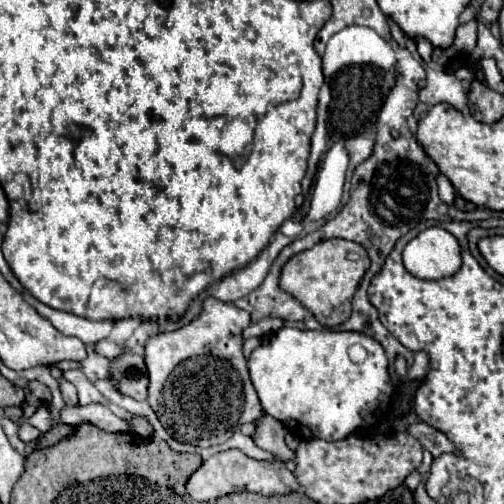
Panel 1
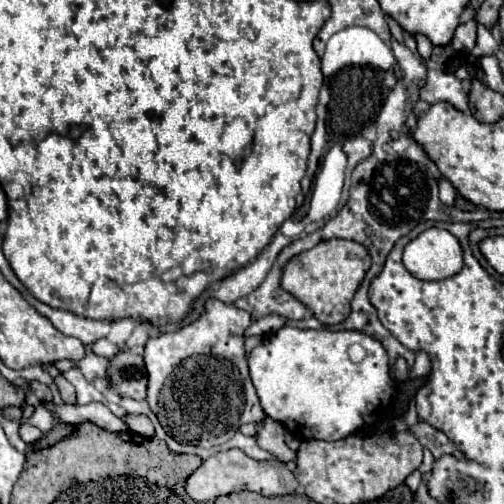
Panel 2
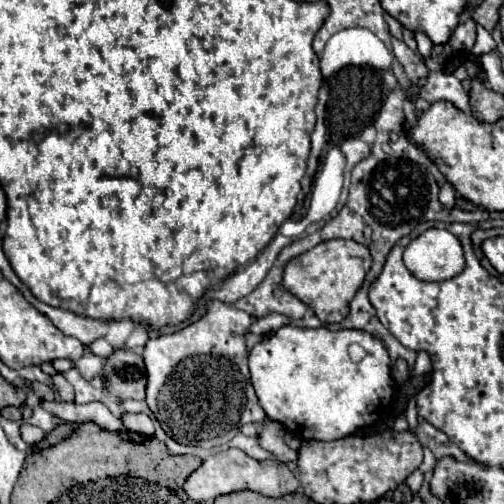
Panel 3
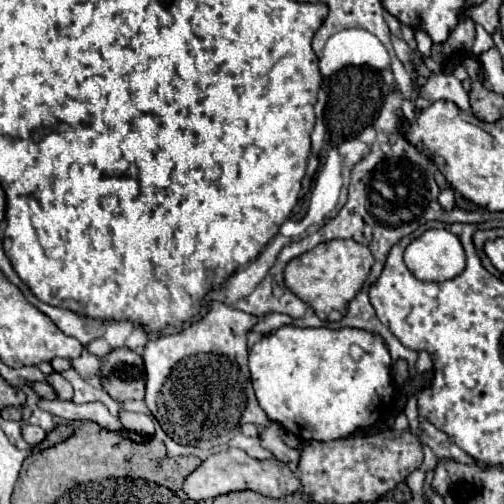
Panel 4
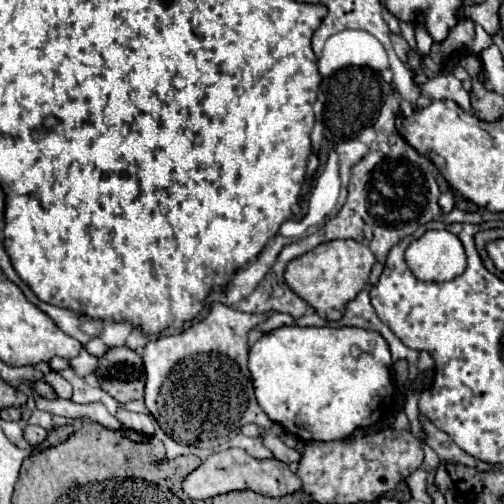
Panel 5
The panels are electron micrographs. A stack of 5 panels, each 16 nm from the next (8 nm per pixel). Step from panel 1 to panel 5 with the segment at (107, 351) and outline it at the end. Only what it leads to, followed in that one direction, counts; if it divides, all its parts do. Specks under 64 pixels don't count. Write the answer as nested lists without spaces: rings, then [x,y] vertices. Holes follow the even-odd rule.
[[[92,338],[88,344],[84,344],[84,350],[92,356],[102,356],[108,350],[108,346],[100,338]]]

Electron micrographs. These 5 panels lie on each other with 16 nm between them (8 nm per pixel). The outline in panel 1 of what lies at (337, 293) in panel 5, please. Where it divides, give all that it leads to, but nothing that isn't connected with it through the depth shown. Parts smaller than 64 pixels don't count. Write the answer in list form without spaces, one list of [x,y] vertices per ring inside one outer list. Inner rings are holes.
[[[330,238],[290,258],[282,268],[280,288],[292,294],[296,300],[300,300],[322,326],[330,328],[342,324],[350,316],[352,296],[360,286],[360,280],[364,278],[368,268],[370,260],[364,246],[350,240]]]

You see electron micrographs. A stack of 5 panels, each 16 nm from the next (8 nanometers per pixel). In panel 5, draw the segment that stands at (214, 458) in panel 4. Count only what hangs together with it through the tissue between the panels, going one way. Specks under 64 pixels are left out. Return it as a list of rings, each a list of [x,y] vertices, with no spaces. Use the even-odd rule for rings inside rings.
[[[228,448],[224,452],[208,456],[194,472],[190,472],[182,482],[184,492],[192,500],[208,500],[212,496],[232,492],[232,490],[254,490],[264,496],[286,496],[302,488],[300,478],[288,468],[288,464],[270,458],[270,460],[256,460],[246,450]]]

